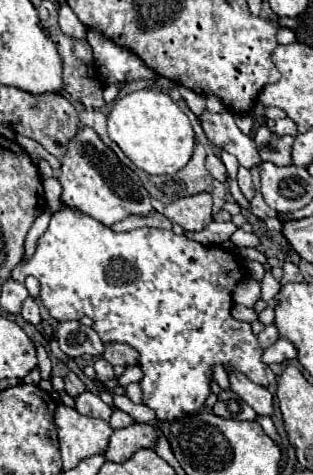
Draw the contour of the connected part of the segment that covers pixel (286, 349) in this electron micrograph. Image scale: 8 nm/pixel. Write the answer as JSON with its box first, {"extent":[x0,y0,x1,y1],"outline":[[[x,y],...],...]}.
{"extent":[261,339,297,365],"outline":[[[277,339],[271,347],[267,347],[265,351],[263,351],[263,357],[261,357],[261,361],[265,363],[265,365],[273,365],[273,363],[287,363],[287,361],[293,361],[297,357],[297,349],[289,343],[289,341],[285,341],[285,339]]]}

